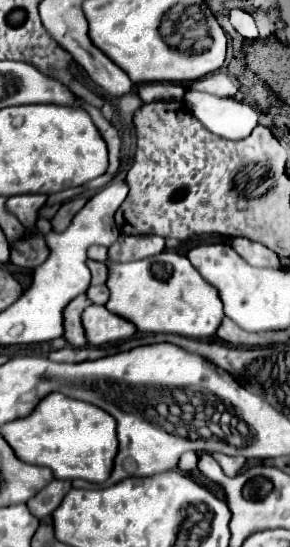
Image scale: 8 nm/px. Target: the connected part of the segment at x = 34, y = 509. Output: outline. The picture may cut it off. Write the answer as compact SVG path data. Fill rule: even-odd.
M55 479L47 487L43 487L35 497L31 497L31 501L27 501L27 507L37 519L49 517L61 505L61 501L69 489L71 489L71 481Z

